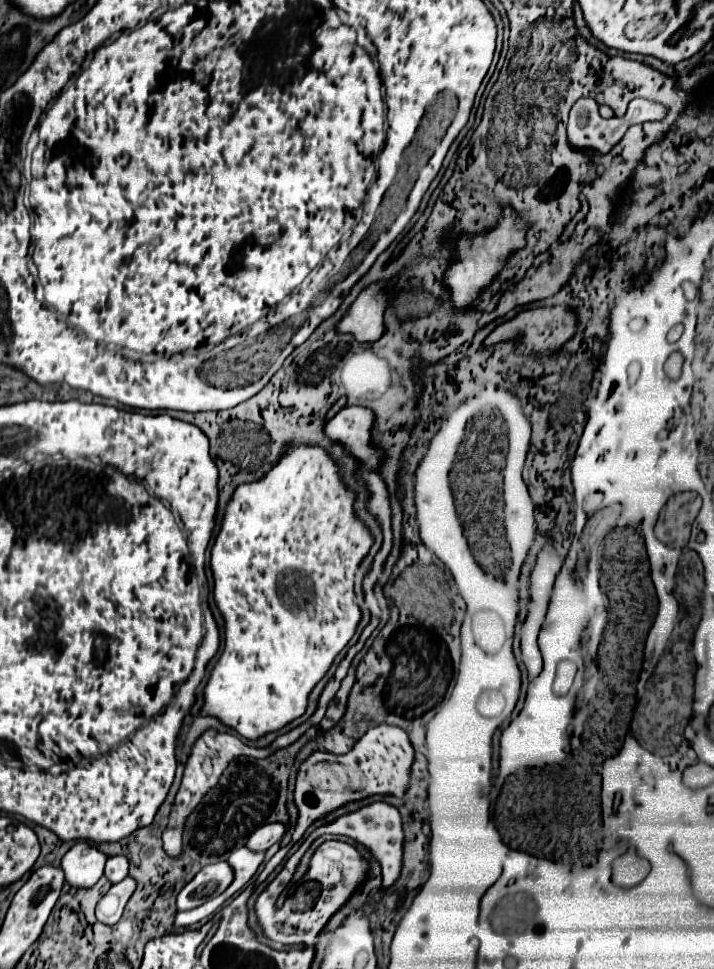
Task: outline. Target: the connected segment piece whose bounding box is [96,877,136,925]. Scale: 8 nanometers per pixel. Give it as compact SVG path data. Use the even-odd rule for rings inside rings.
M132 877L122 879L120 883L112 885L110 891L100 899L100 903L96 905L96 917L100 923L104 925L114 925L120 921L122 911L130 899L130 895L136 889L136 881Z

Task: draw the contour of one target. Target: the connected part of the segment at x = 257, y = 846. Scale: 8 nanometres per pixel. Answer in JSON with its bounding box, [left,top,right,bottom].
[246,823,284,851]

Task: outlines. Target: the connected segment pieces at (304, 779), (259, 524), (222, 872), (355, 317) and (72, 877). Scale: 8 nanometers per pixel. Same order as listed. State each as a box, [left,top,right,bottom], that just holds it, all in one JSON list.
[[292,725,414,841],[202,445,372,739],[176,861,232,911],[340,285,388,341],[62,841,106,889]]

